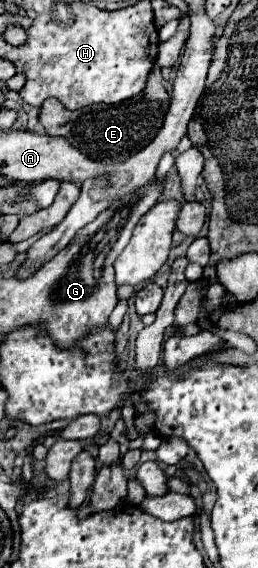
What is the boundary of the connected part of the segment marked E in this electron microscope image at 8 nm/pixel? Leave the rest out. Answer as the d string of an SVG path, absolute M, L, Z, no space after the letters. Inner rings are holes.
M155 64L149 74L147 88L141 94L123 100L119 104L111 104L111 106L93 104L75 112L67 110L57 98L49 98L41 106L39 122L43 124L49 136L67 138L71 146L75 146L89 158L103 160L103 162L119 162L143 150L151 142L151 138L157 136L157 130L161 130L167 110L169 110L169 94L163 88L161 68Z

